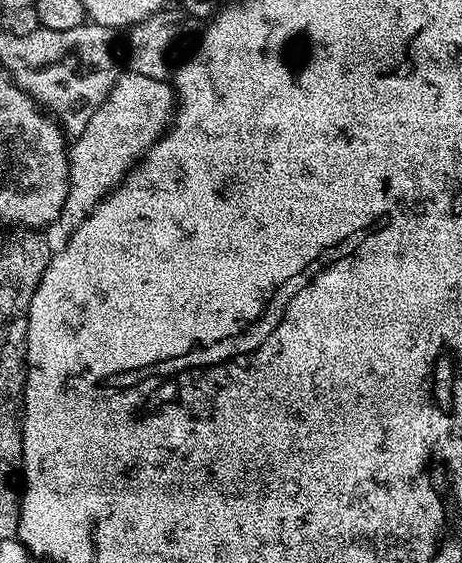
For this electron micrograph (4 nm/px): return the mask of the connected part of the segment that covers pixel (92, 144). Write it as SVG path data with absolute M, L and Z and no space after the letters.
M129 70L121 74L116 83L110 89L106 101L98 105L94 117L90 117L90 122L86 124L86 129L82 129L80 135L71 140L68 148L68 192L66 201L58 213L58 217L53 223L49 223L46 228L46 238L49 252L61 251L70 241L74 229L86 221L86 217L93 211L101 201L110 194L115 187L119 187L120 182L126 178L129 171L143 159L144 154L160 140L161 135L168 130L174 114L174 87L171 82L146 77L142 73Z

